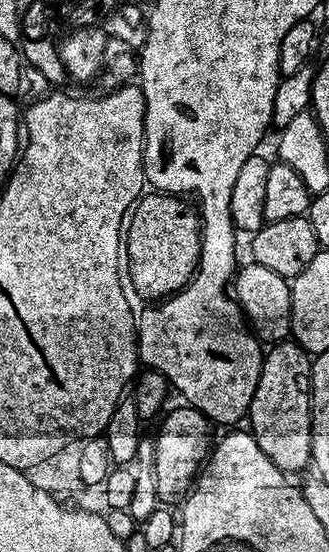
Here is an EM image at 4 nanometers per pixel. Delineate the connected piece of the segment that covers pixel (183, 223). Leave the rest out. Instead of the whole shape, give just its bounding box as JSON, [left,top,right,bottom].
[123,192,203,300]

